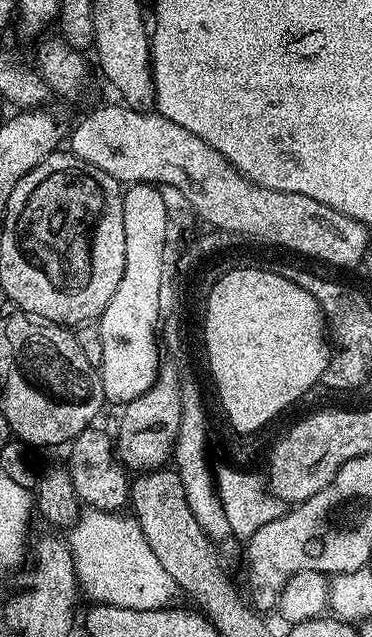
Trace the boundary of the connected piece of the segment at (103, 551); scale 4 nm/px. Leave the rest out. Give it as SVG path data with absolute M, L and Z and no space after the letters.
M88 509L80 513L70 527L69 545L71 555L75 561L75 576L79 589L84 595L91 597L92 603L116 605L129 609L161 609L171 601L170 598L177 594L177 587L173 576L157 564L157 555L145 540L145 532L141 532L139 522L127 512L112 512L110 510Z

